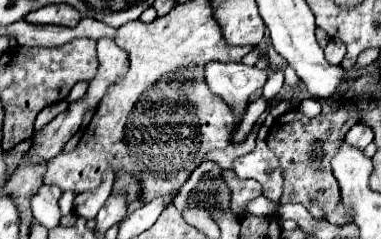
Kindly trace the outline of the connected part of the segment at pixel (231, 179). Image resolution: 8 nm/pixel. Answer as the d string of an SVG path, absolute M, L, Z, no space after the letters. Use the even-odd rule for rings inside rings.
M222 170L228 188L232 190L232 212L236 216L244 214L244 204L262 194L262 188L256 180L240 180L232 170Z

